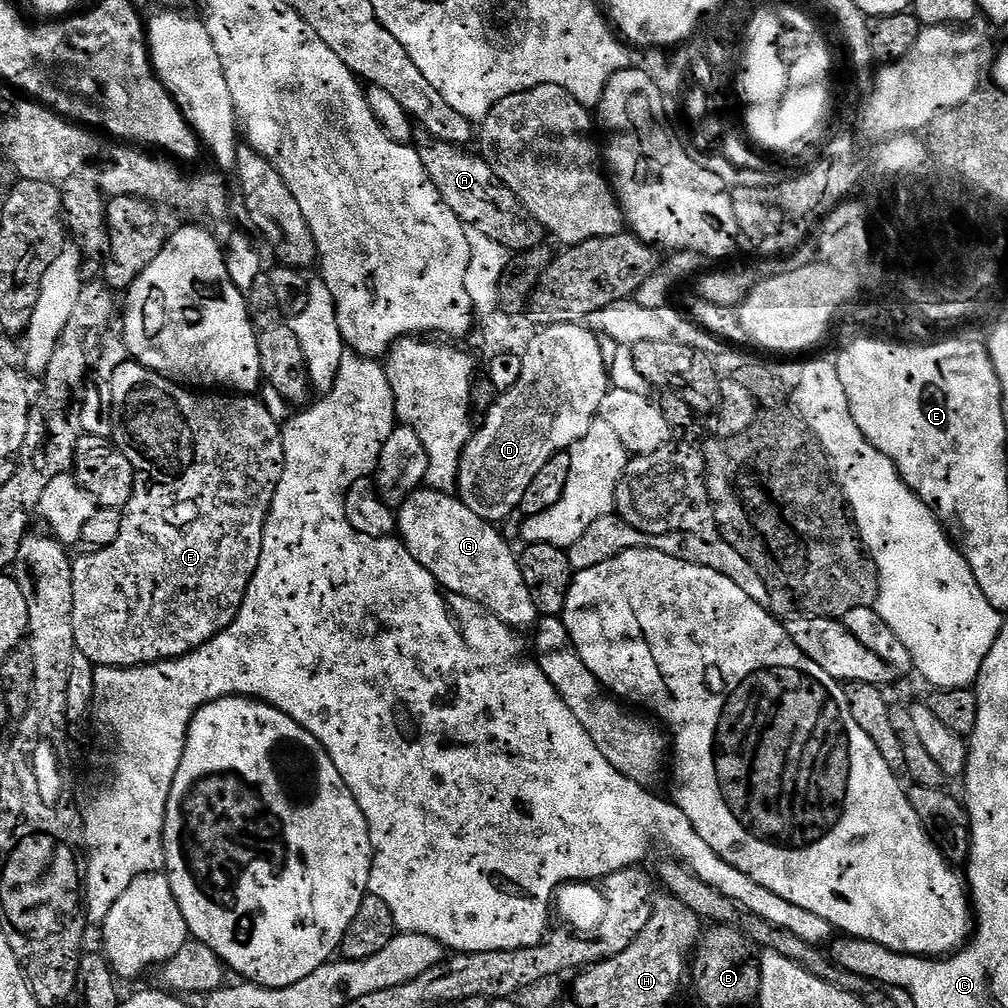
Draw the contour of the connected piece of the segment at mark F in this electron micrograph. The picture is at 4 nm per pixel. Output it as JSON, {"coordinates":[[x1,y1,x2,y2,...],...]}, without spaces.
{"coordinates":[[131,358,118,366,113,374,111,383,113,390,113,432,111,439,114,441,116,447,122,450,122,454,126,454,126,458,130,458,130,466,134,470,134,490,132,491,130,502,122,510,124,514,122,518,122,530,118,534,117,540,110,542,110,546,106,546,106,550,86,552,77,555,72,561,72,577,74,578,74,642,76,643,76,650,81,651,82,654,86,654,86,658,95,666,101,668,138,668,142,664,157,664,160,660,177,660,179,656,190,654,194,649,211,642,218,633,226,630,226,626,230,626,230,622,234,622,234,618,238,616,238,610,242,606,246,590,254,578,254,570,258,570,258,558,262,558,264,523,268,517,269,510,272,509,276,487,282,478,282,470,284,469,284,437,281,425,270,414,268,407,252,394,205,394,203,391,193,390,191,387,181,386,177,381,170,380,167,376,160,375,159,372,151,372,149,368,137,364]]}

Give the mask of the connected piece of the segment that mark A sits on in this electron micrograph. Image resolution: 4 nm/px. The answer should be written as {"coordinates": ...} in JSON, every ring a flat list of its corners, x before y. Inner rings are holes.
{"coordinates":[[423,130,415,133,414,144,422,158,422,166,426,166,426,174,430,174,438,194,442,194,446,206,450,206,450,210,454,210,454,214,458,214,467,227,482,230,486,238,494,238,498,246,508,249,512,254,541,247,545,243,544,227,497,178,483,155,471,156,461,145,444,144,432,139]]}

